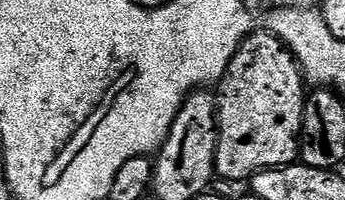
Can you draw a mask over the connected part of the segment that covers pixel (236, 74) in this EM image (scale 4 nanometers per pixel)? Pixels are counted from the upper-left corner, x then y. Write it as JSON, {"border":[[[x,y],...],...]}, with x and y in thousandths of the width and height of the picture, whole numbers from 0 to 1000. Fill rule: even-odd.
{"border":[[[748,145],[716,175],[626,435],[632,720],[620,770],[620,850],[629,890],[713,905],[745,855],[838,835],[855,810],[867,790],[864,700],[875,685],[875,570],[890,470],[875,340],[806,180],[771,145]]]}

